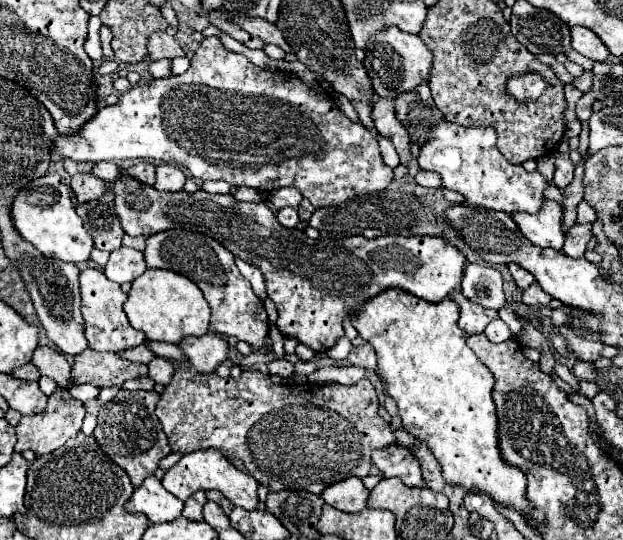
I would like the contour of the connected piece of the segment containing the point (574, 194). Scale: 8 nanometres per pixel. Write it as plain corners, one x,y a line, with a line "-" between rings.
582,160
578,166
576,166
576,172
574,172
574,180
568,184
568,188
562,190
562,210
564,210
564,232
568,232
574,224
576,224
576,208
578,204
582,202
582,196
584,196
584,184
582,184
582,176
584,176
584,162

